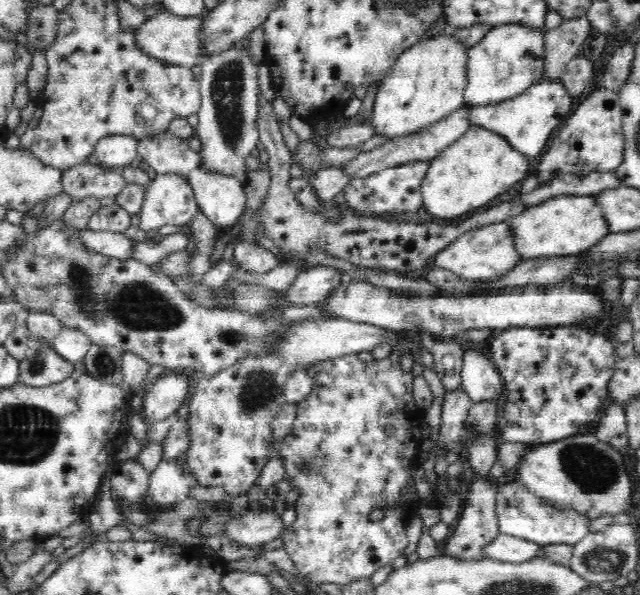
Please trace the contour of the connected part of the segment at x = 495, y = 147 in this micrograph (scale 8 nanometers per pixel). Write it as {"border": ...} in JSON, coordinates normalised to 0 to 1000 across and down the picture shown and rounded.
{"border":[[[733,215],[713,239],[700,244],[680,262],[663,297],[658,324],[661,350],[675,363],[688,366],[684,373],[709,376],[722,366],[744,358],[744,353],[763,346],[775,329],[797,319],[803,309],[827,296],[825,271],[794,237],[756,215]]]}

